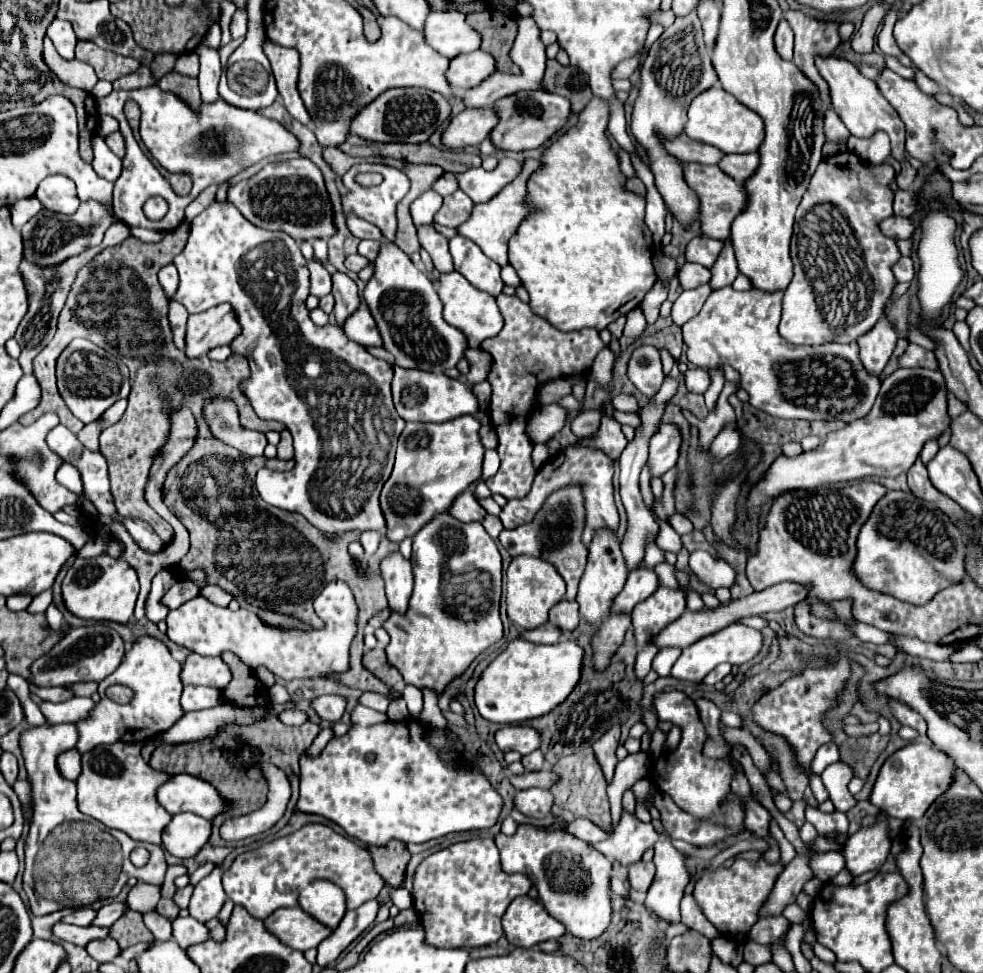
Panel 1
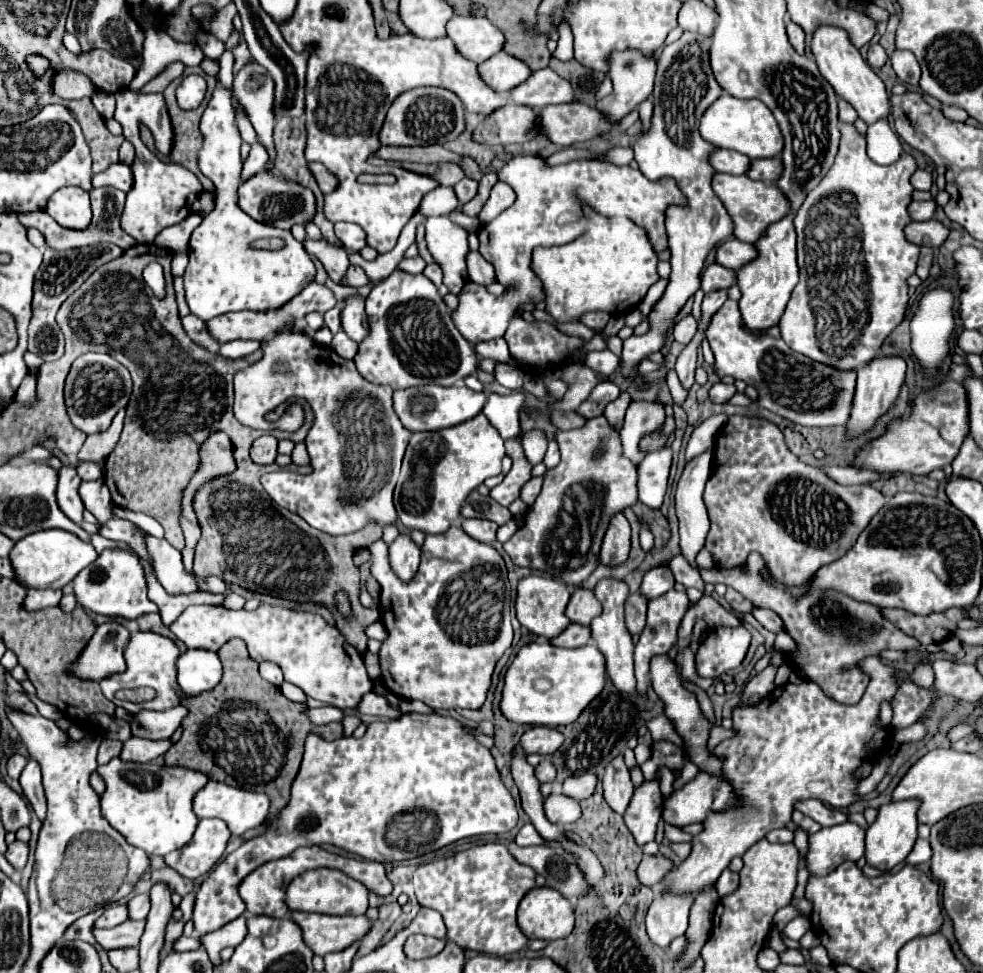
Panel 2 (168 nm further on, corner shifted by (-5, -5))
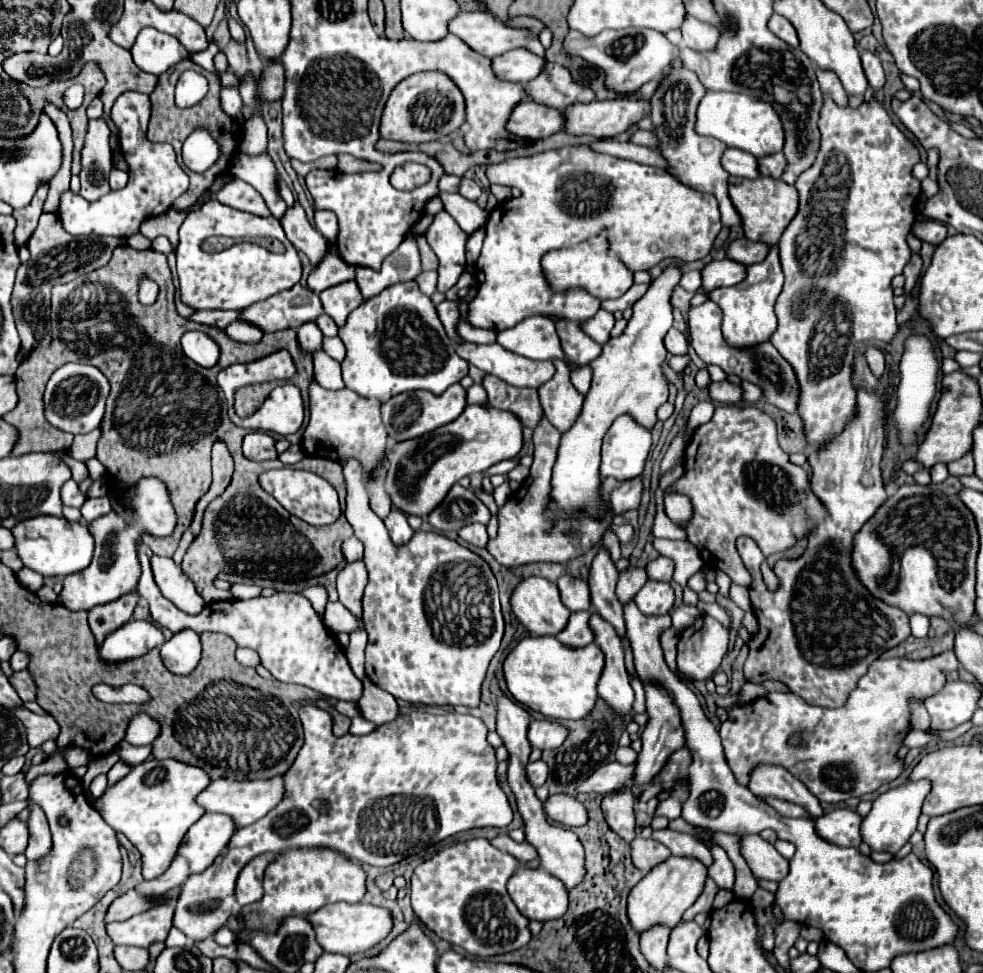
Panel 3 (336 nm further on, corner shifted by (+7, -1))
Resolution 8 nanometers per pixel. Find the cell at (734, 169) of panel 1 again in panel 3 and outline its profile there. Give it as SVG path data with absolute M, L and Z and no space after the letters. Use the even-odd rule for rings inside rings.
M774 153L774 155L762 157L762 159L758 161L758 169L760 169L760 173L766 175L766 177L782 177L786 165L788 165L788 161L786 161L784 153Z

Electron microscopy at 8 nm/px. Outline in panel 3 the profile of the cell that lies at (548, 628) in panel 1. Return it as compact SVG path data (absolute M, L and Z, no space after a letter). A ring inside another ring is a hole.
M590 611L572 613L566 629L560 631L556 637L560 639L560 643L564 643L568 647L584 647L584 645L590 645L594 641L594 633L592 633L588 621L590 621Z

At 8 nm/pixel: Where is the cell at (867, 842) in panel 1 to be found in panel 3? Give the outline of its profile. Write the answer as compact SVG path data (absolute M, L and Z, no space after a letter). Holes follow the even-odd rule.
M920 779L920 781L908 781L900 787L894 787L882 795L872 805L872 811L864 817L862 821L862 839L874 849L874 851L888 851L896 853L916 831L918 827L918 817L922 811L922 803L926 795L930 793L930 781Z

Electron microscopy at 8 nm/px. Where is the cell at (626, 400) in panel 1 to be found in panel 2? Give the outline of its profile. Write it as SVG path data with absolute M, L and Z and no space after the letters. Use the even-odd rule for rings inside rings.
M632 401L626 411L624 427L620 429L624 455L638 465L644 459L644 453L638 449L642 435L660 429L664 419L664 405L658 401Z

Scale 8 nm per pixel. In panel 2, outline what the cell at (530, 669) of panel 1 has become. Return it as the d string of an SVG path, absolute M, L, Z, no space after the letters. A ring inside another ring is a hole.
M548 641L524 645L504 675L500 699L502 715L518 725L568 725L604 687L604 655L594 645L580 649L558 649Z

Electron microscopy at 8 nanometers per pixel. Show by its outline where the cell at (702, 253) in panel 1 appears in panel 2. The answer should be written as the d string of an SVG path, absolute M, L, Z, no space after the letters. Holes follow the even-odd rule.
M728 239L726 243L720 243L716 247L716 263L734 271L748 263L750 259L754 259L754 255L756 255L754 245L742 243L738 239Z

